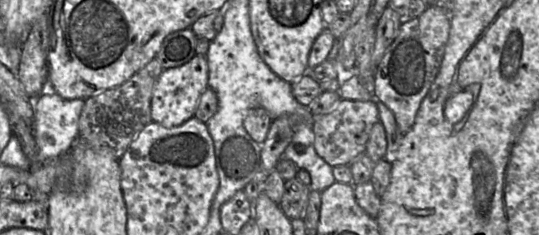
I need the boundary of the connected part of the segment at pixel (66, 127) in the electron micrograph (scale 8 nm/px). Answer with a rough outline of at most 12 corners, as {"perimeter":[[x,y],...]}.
{"perimeter":[[45,88],[34,100],[39,161],[67,155],[85,100]]}

